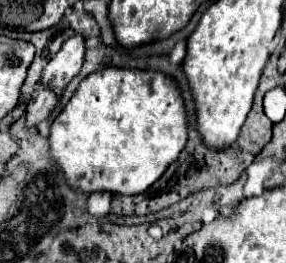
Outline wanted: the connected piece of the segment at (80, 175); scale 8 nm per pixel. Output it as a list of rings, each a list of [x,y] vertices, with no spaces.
[[[104,67],[102,71],[96,71],[94,75],[88,75],[78,85],[78,91],[72,95],[70,103],[62,109],[62,113],[54,119],[50,127],[50,157],[58,163],[58,167],[64,171],[68,183],[72,189],[78,189],[82,193],[94,193],[94,191],[110,191],[116,195],[138,195],[144,193],[152,183],[156,183],[162,173],[168,169],[170,163],[174,163],[184,149],[188,141],[188,119],[186,119],[186,105],[182,99],[182,91],[172,75],[166,75],[162,71],[150,71],[150,69],[124,69],[124,67]]]

